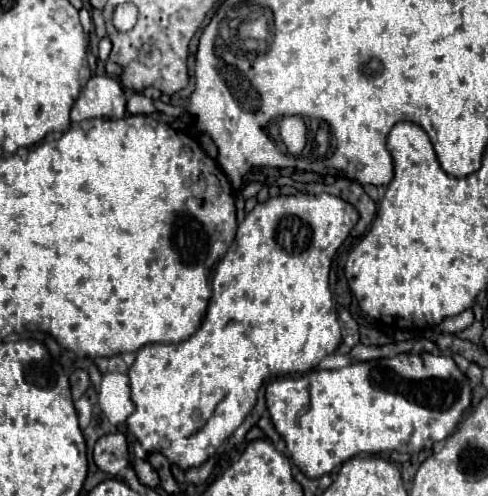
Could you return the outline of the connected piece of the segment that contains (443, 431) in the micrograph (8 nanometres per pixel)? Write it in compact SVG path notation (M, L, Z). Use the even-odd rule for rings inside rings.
M398 354L394 358L350 364L342 370L314 370L302 376L284 376L266 390L266 404L278 434L286 440L292 462L308 476L320 478L342 466L356 454L378 454L384 450L420 452L434 442L448 438L458 426L464 410L470 406L472 386L452 356Z

